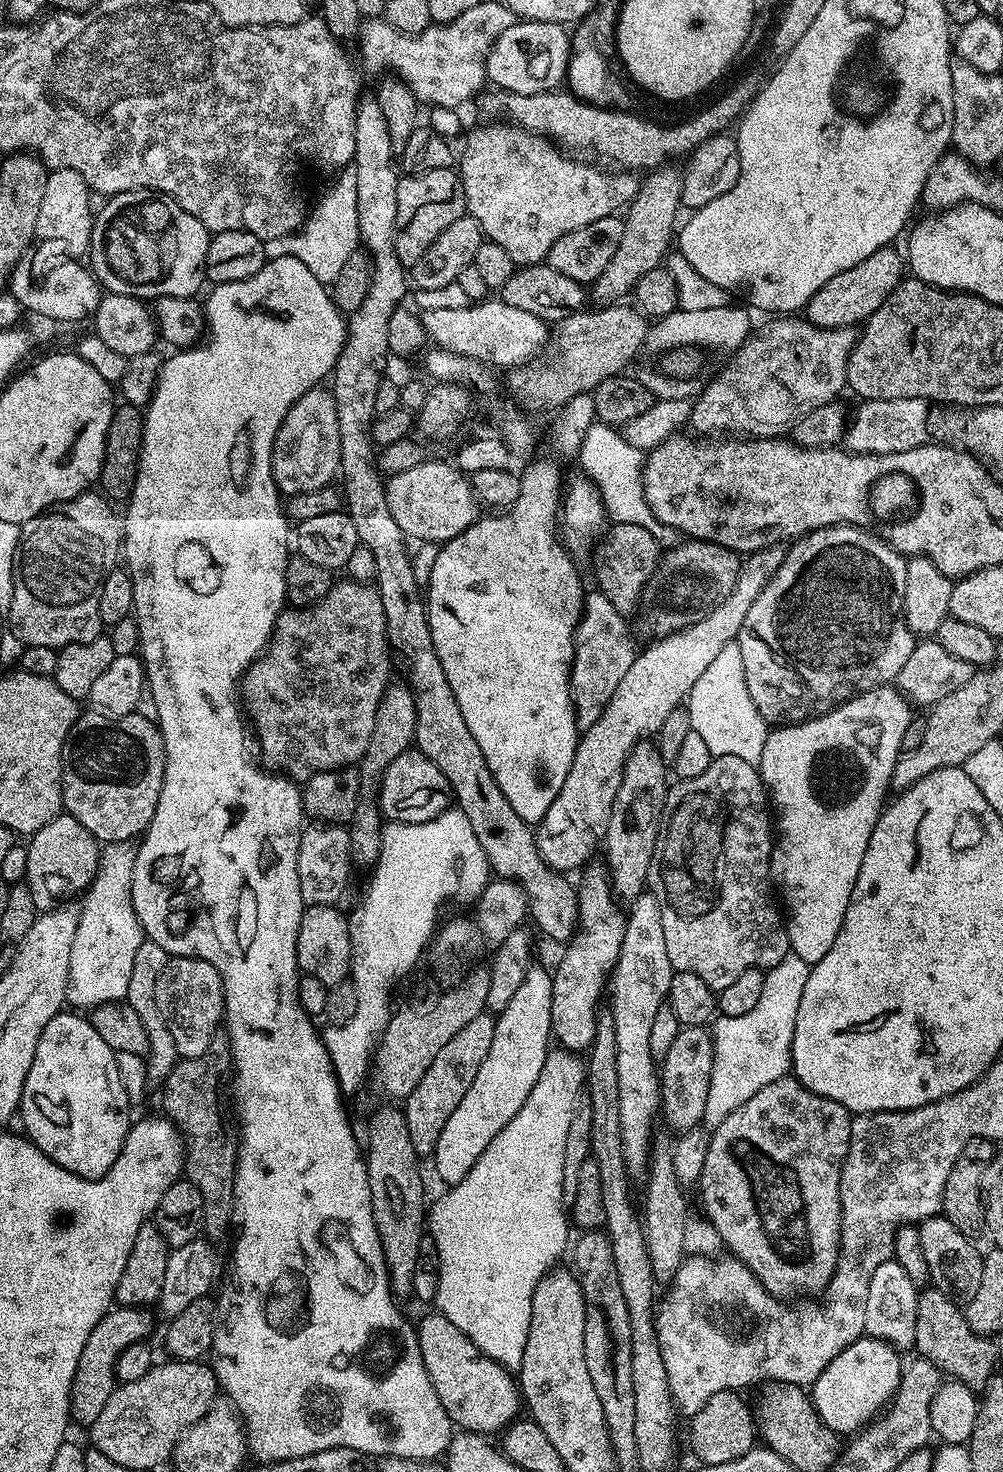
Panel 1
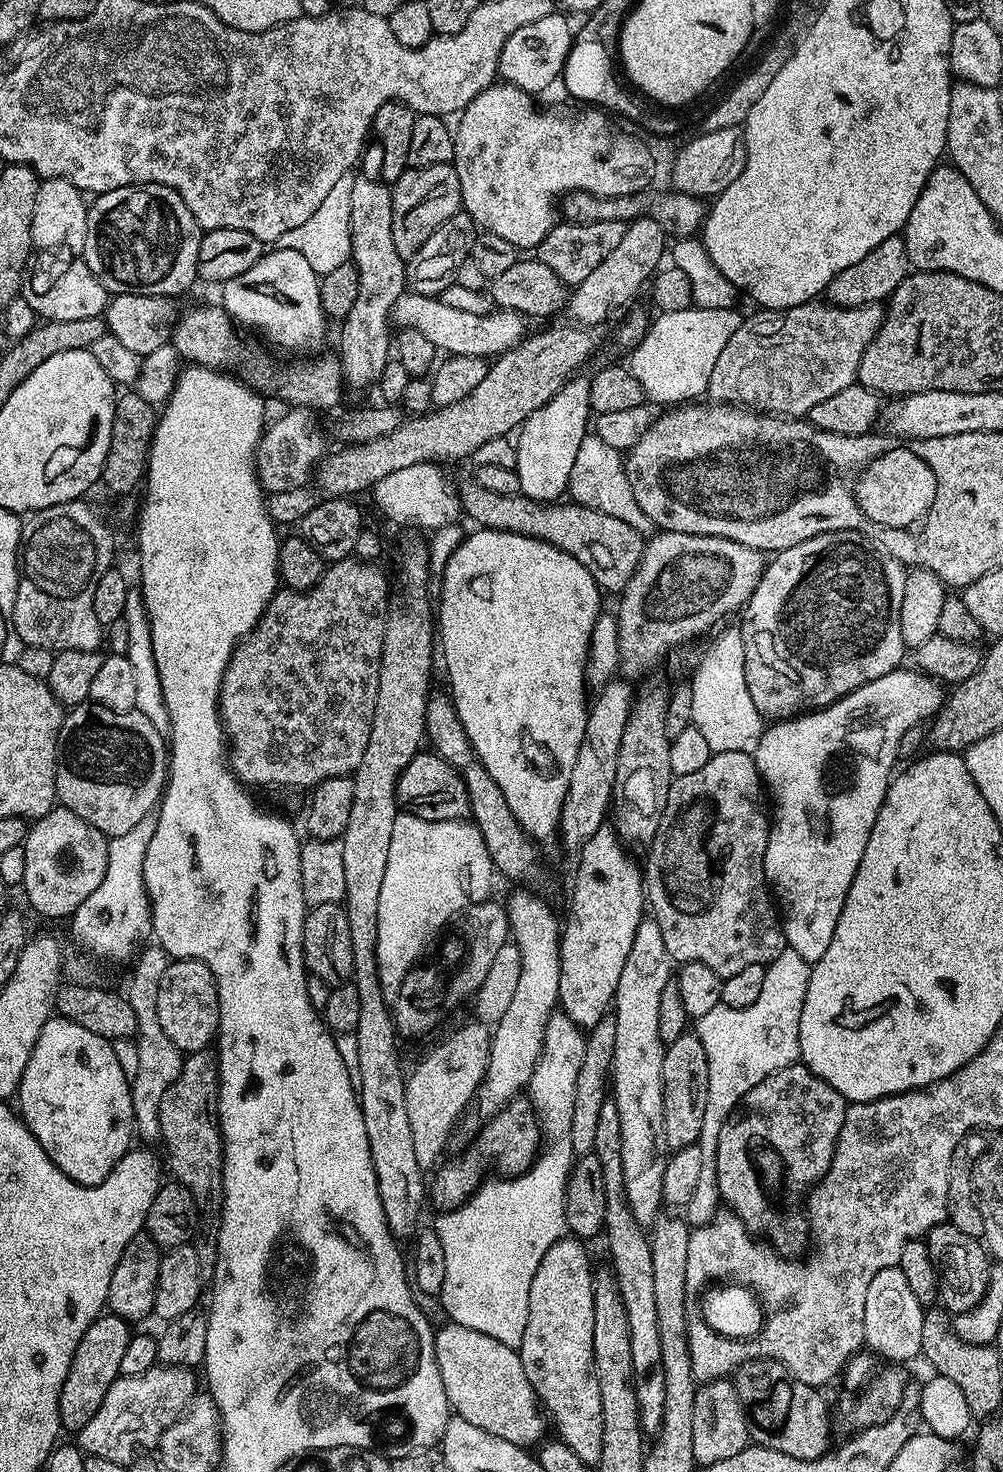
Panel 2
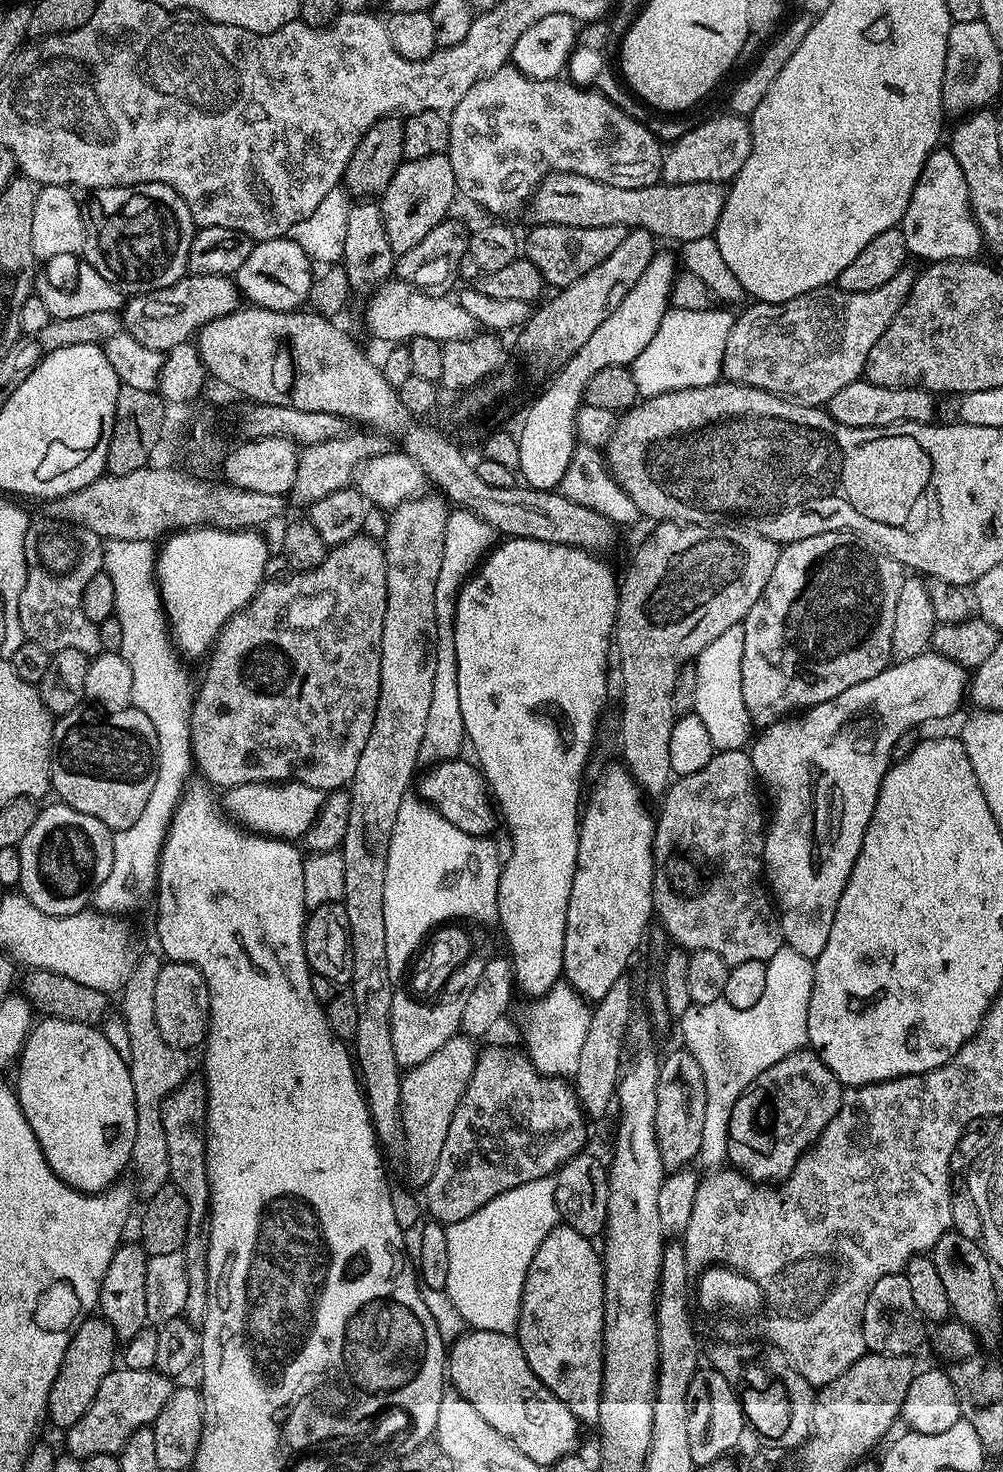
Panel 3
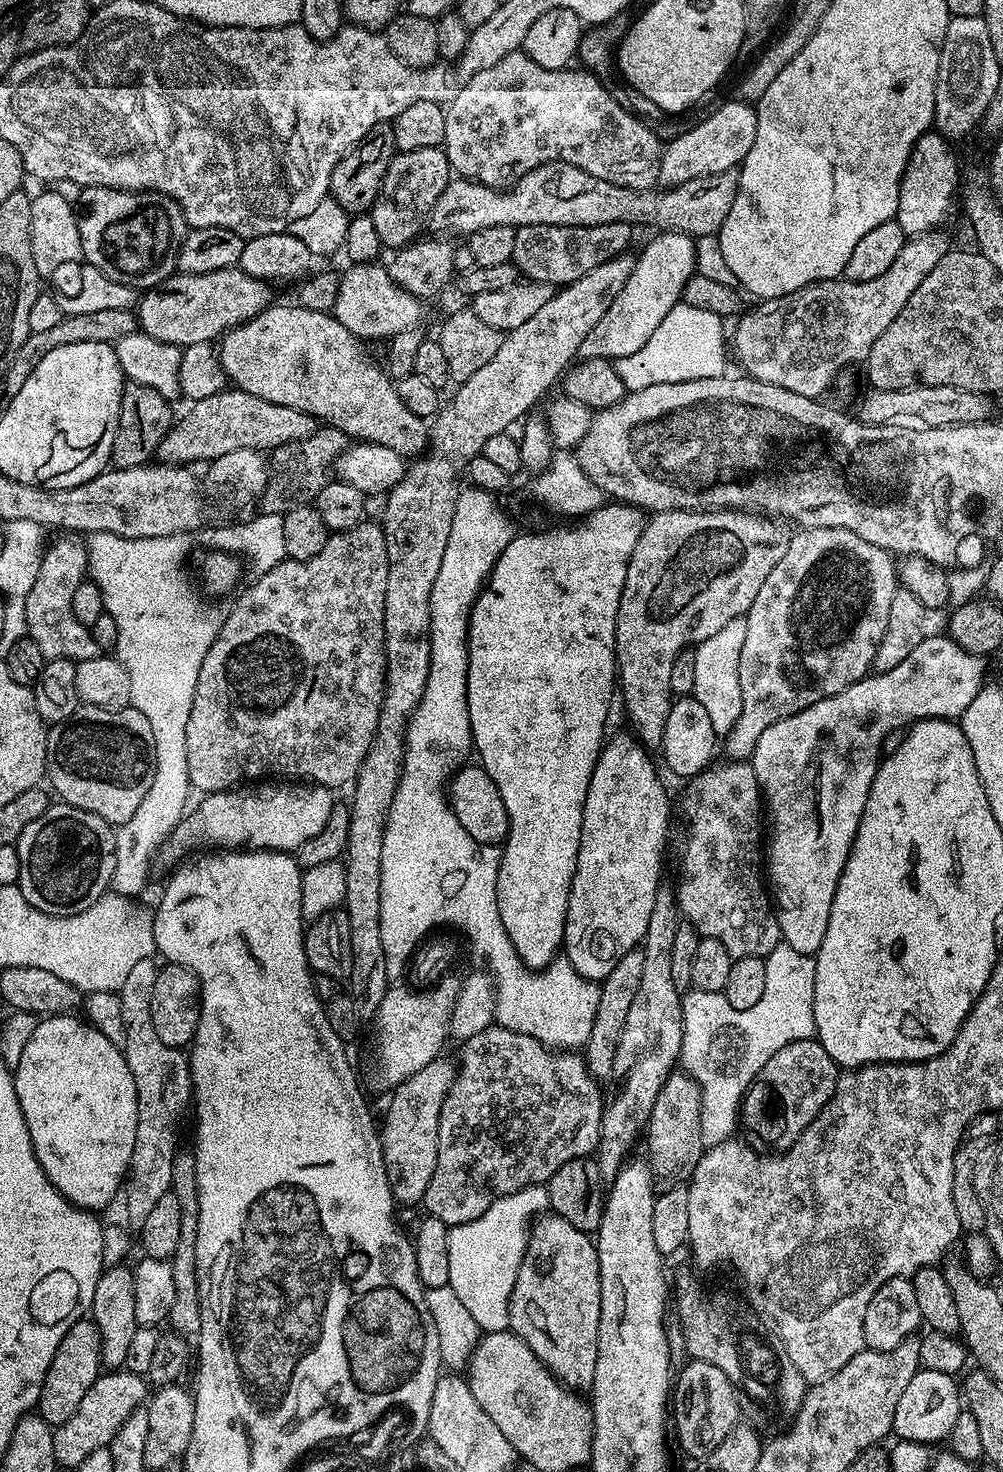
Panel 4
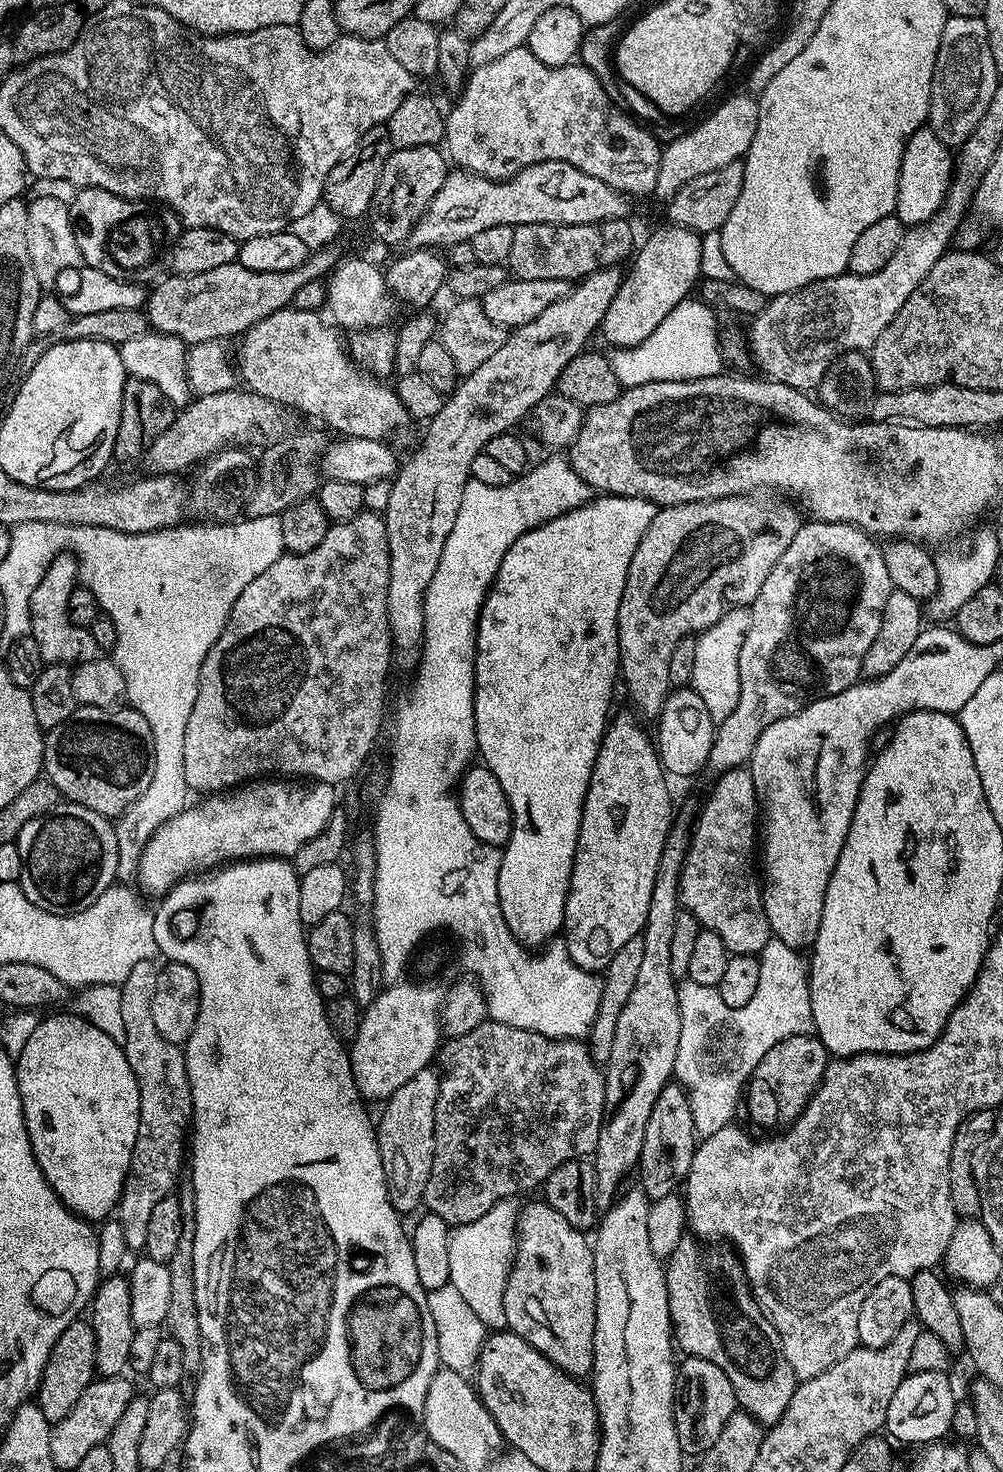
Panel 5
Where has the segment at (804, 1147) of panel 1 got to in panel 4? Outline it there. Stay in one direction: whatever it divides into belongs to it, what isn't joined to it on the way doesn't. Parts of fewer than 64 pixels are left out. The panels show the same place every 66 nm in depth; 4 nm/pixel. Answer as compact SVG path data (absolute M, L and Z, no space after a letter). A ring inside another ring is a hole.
M815 1038L799 1040L790 1042L790 1046L782 1046L782 1050L778 1050L778 1054L774 1054L774 1058L770 1058L770 1062L766 1062L766 1066L762 1066L762 1070L752 1079L752 1084L744 1093L742 1128L745 1128L750 1135L757 1136L762 1143L769 1144L772 1147L769 1149L788 1148L799 1138L802 1130L806 1130L806 1126L810 1126L810 1122L814 1122L814 1118L826 1106L826 1102L832 1097L833 1089L836 1088L837 1075L838 1065L830 1058L830 1054L826 1054L826 1050L819 1040Z

